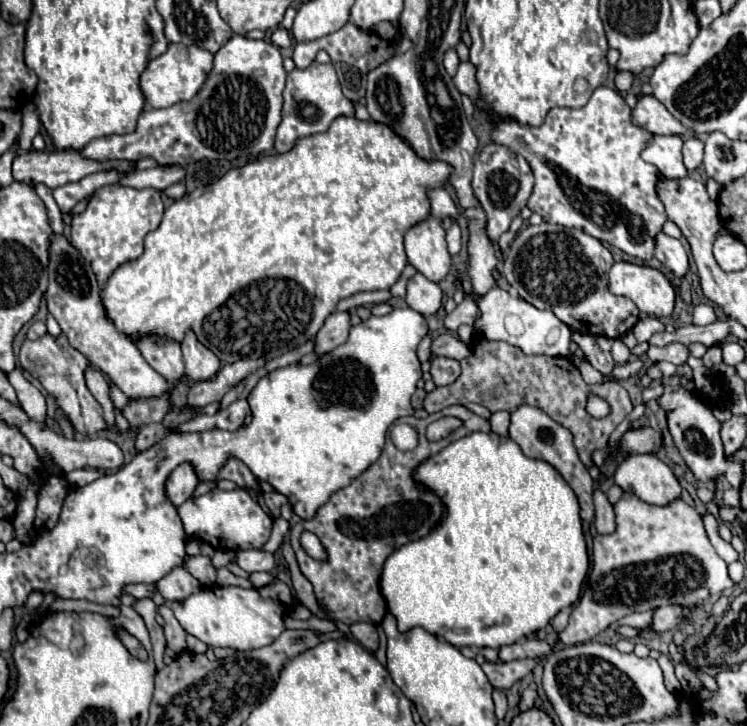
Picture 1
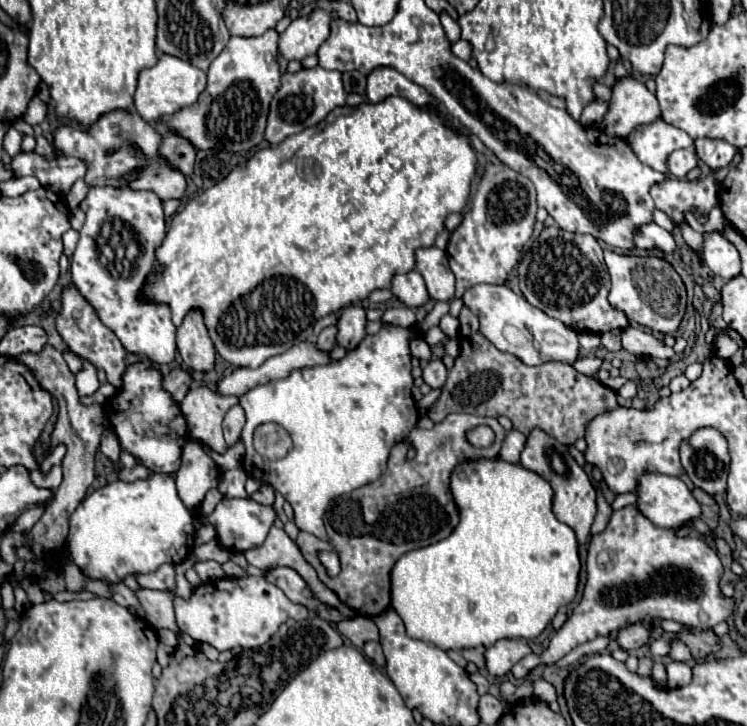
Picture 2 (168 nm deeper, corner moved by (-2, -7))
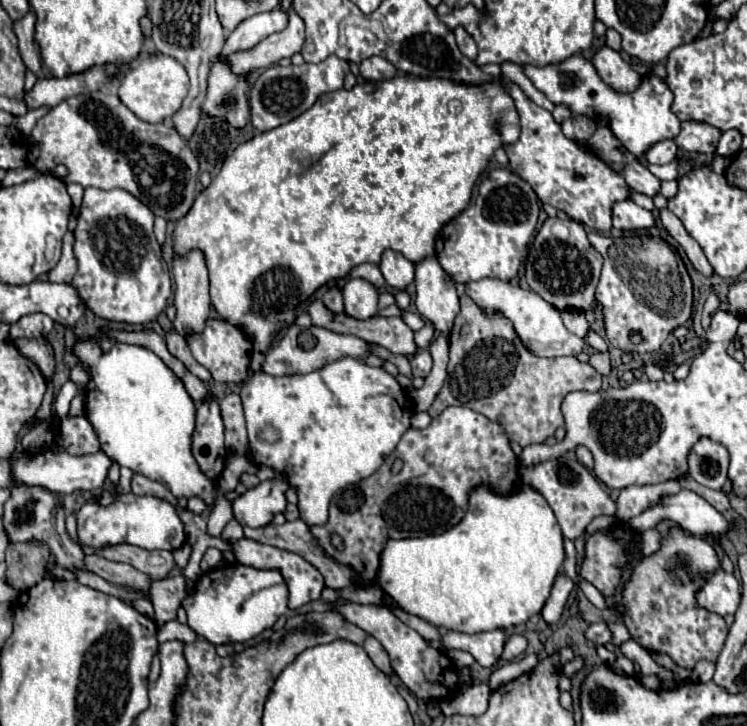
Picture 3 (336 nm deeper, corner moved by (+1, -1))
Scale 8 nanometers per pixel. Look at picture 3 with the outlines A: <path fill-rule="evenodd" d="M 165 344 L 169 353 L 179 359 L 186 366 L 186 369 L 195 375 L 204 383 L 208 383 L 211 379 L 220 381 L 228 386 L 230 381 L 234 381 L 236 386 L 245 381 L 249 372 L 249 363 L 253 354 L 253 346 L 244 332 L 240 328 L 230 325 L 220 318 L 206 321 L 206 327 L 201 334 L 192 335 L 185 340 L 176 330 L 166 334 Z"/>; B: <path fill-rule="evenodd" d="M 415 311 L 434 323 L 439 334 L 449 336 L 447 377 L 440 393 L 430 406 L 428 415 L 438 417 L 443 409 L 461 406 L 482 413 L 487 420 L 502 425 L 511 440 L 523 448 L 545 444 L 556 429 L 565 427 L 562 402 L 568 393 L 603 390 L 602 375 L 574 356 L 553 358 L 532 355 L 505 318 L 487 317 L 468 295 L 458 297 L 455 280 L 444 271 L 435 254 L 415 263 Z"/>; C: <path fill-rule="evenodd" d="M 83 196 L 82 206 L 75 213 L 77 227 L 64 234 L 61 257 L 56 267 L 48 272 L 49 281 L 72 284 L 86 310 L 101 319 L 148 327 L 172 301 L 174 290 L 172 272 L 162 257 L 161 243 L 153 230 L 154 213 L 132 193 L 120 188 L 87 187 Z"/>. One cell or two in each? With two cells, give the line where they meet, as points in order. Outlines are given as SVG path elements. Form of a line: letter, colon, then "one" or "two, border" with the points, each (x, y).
A: two, border (187, 340), (189, 351), (210, 373), (212, 378)
B: two, border (459, 297), (459, 309), (453, 318), (449, 335)
C: two, border (73, 231), (72, 251), (76, 262), (76, 269), (70, 281), (71, 283)

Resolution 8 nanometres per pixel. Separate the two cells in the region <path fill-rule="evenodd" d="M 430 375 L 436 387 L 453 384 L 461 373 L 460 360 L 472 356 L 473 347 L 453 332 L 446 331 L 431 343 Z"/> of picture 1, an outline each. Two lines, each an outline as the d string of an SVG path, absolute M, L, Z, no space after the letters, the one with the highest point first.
M446 331L433 339L431 351L434 357L452 358L452 360L464 360L472 356L473 347L465 344L453 332Z
M433 356L430 364L430 375L436 387L453 384L461 373L460 361L452 360L452 358Z

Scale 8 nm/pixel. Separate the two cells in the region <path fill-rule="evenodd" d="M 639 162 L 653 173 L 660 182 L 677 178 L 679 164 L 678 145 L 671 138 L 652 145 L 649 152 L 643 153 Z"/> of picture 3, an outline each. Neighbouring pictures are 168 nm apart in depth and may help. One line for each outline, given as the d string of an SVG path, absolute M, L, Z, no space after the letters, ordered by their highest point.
M671 138L659 141L658 144L650 147L649 152L643 153L642 157L655 165L667 165L672 161L679 160L678 145Z
M641 158L639 162L643 167L646 167L650 173L653 173L656 178L659 178L660 182L670 181L677 178L678 170L677 165L679 164L679 160L672 161L667 165L655 165L653 163L649 163L647 159Z

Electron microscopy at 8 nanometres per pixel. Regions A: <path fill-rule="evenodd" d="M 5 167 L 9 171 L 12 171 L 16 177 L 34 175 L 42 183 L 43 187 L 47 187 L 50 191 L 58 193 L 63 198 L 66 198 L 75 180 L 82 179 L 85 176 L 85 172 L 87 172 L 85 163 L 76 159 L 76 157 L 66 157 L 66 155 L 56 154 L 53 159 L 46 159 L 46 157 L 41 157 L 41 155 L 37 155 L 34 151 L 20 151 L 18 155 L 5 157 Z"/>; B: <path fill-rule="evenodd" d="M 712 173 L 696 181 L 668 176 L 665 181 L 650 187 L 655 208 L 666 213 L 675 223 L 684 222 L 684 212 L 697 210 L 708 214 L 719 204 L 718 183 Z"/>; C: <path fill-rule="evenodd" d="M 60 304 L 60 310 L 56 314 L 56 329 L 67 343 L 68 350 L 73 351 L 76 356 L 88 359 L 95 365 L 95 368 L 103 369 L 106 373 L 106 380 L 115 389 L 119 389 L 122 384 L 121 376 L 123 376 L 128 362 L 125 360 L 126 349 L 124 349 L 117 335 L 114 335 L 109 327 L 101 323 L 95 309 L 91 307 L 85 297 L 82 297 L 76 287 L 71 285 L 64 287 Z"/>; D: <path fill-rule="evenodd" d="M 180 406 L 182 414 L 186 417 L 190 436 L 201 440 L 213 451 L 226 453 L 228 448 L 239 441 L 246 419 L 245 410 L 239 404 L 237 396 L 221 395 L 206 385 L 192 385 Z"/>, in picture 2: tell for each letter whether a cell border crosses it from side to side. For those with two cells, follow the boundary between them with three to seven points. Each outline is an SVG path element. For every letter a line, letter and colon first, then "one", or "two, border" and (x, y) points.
A: one
B: one
C: one
D: two, border (238, 404), (235, 404), (221, 421), (224, 443), (228, 447)

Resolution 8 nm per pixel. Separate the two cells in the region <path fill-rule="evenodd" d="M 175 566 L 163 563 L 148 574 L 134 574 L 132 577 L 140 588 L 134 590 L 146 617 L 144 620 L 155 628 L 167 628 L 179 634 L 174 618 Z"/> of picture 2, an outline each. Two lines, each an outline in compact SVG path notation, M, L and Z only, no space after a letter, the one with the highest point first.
M163 563L153 572L149 572L148 574L134 574L132 577L136 579L140 587L150 590L174 592L176 590L175 575L175 566Z
M140 587L134 590L139 604L143 608L146 617L144 620L155 628L167 628L179 634L174 618L174 592L150 590Z

